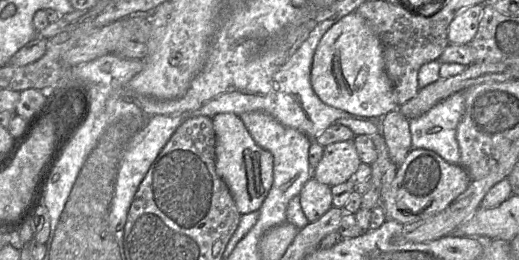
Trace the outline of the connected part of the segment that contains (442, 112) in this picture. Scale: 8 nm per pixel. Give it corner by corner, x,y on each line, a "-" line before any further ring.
457,92
442,100
428,112
409,120
411,149
427,149
438,154
450,164
460,165
460,150
456,129
464,113
464,92

